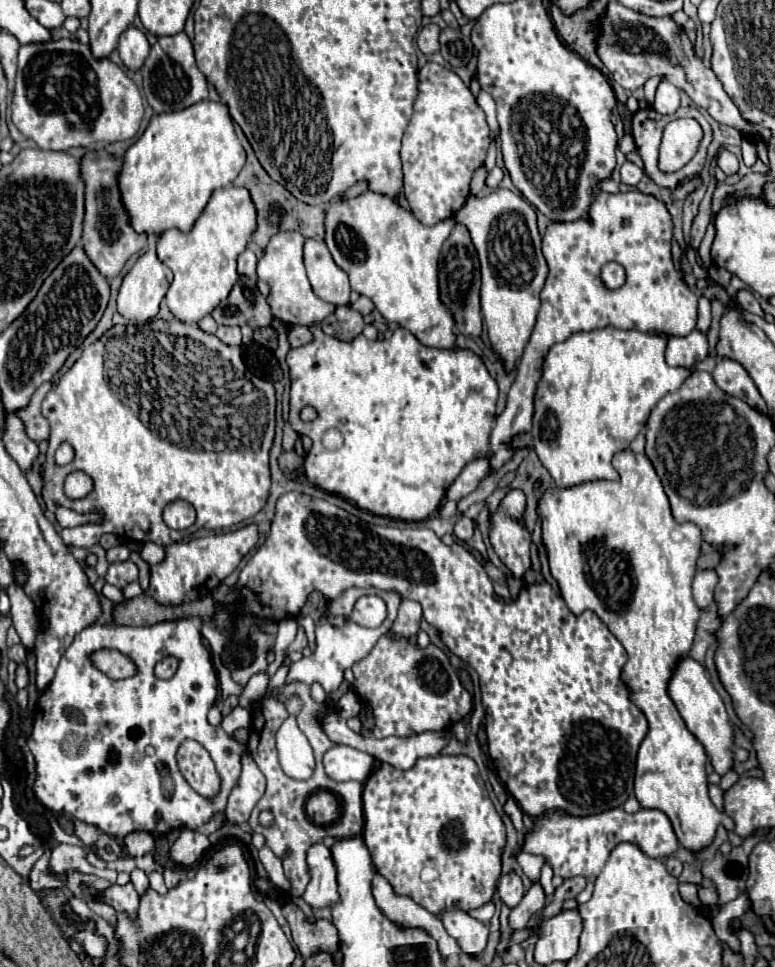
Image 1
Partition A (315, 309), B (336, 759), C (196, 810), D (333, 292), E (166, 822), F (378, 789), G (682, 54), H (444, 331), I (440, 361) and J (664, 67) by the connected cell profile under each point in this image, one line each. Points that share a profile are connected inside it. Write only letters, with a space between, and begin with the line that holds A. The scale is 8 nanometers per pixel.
A
B
C E
D
F
G J
H
I

